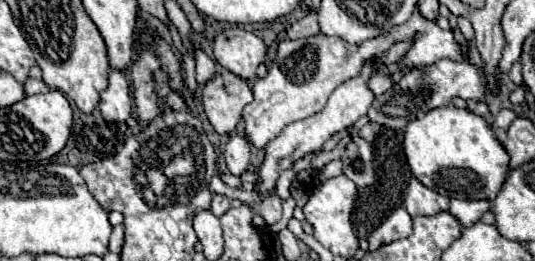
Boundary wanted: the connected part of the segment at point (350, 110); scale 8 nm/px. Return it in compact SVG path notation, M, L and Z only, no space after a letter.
M414 38L394 42L386 52L382 52L382 56L372 58L372 60L368 60L366 64L362 64L362 72L360 72L358 76L354 76L354 78L342 82L342 84L330 94L330 100L328 100L328 104L324 106L324 110L316 112L314 116L310 116L310 118L306 118L306 120L300 120L300 122L294 122L294 124L286 126L286 128L282 130L282 134L280 134L278 138L274 138L274 140L266 146L266 150L264 150L264 162L262 162L262 168L260 168L260 172L258 172L258 174L260 174L260 182L256 184L256 188L258 188L258 190L270 190L270 188L274 188L276 182L278 182L278 178L280 178L280 174L282 174L286 168L290 168L298 158L306 156L306 154L312 152L312 150L318 150L332 134L346 130L346 128L352 126L358 118L362 118L362 116L368 112L368 108L370 108L370 104L374 102L374 98L376 98L374 92L370 92L370 86L368 86L370 78L372 78L382 66L388 66L388 64L394 64L394 62L402 60L402 56L410 50L412 44L414 44Z

